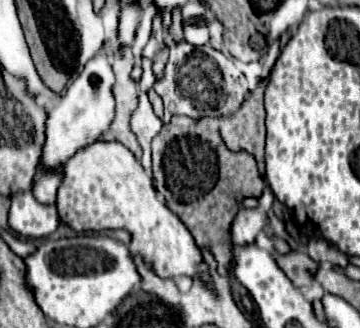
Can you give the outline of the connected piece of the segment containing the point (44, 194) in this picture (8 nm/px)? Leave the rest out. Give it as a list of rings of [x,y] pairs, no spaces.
[[[97,54],[85,64],[85,70],[79,74],[79,78],[67,88],[65,96],[61,98],[59,106],[49,112],[47,118],[47,142],[43,148],[43,158],[41,158],[41,172],[37,174],[33,194],[39,202],[43,204],[53,204],[55,194],[59,188],[59,176],[55,174],[45,174],[47,168],[57,168],[61,166],[77,148],[101,138],[101,134],[109,128],[113,116],[115,116],[115,100],[113,100],[113,70],[103,54]]]

